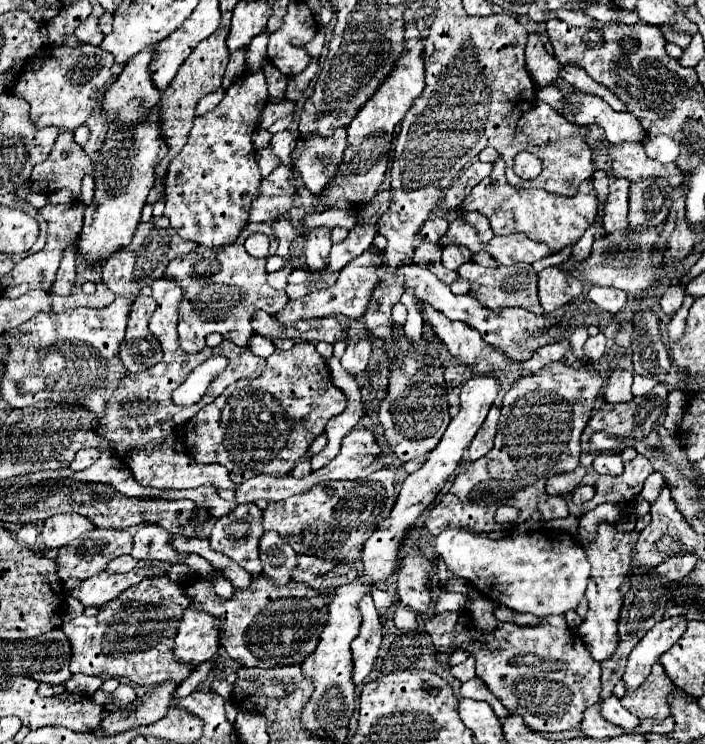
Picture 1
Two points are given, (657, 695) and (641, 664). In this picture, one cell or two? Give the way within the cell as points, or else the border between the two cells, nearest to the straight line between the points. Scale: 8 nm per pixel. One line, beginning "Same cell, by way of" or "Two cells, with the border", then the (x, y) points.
Two cells, with the border (626, 693), (630, 695), (631, 692), (638, 690), (647, 681), (647, 678), (651, 673), (653, 664), (659, 661)

